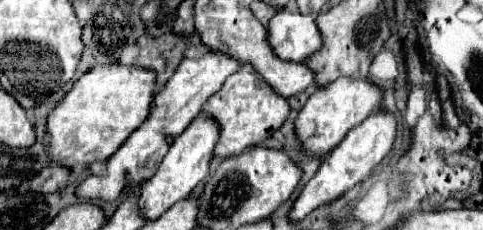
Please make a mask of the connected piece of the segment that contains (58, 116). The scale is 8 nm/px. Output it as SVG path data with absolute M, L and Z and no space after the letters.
M118 62L96 66L80 76L72 90L48 116L50 160L68 168L92 164L94 160L108 160L130 136L130 132L134 132L150 116L154 84L154 72Z

